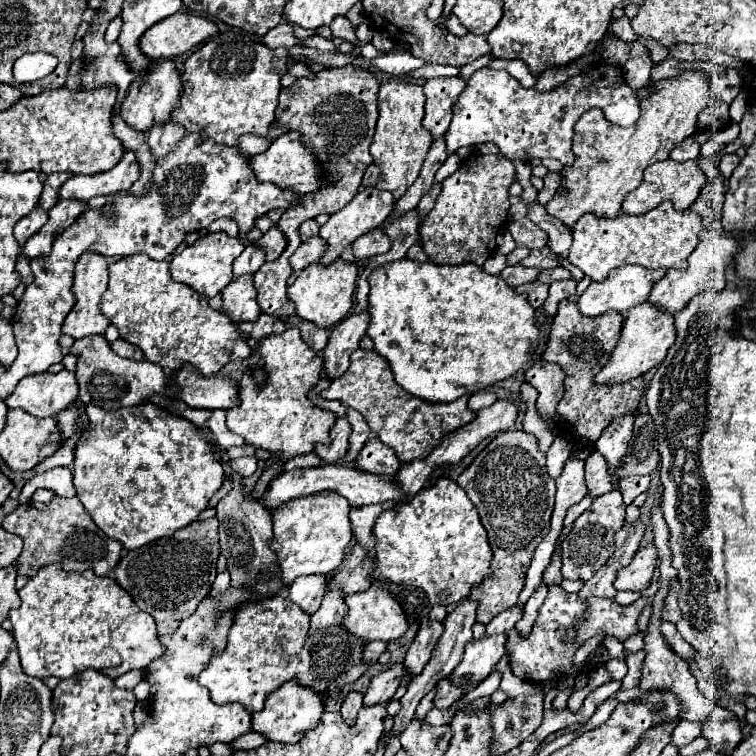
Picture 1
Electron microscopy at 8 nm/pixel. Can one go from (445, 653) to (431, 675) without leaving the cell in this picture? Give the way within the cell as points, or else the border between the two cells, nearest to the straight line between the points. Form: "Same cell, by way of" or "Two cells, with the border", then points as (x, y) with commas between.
Same cell, by way of (435, 663)

